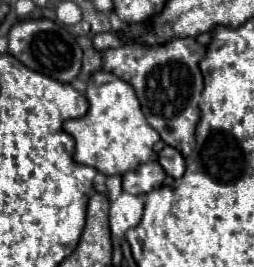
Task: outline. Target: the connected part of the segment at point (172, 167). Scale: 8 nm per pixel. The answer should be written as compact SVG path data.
M169 145L159 153L159 163L167 171L167 175L171 175L175 179L185 173L185 159L183 159L183 155L177 149L169 147Z

